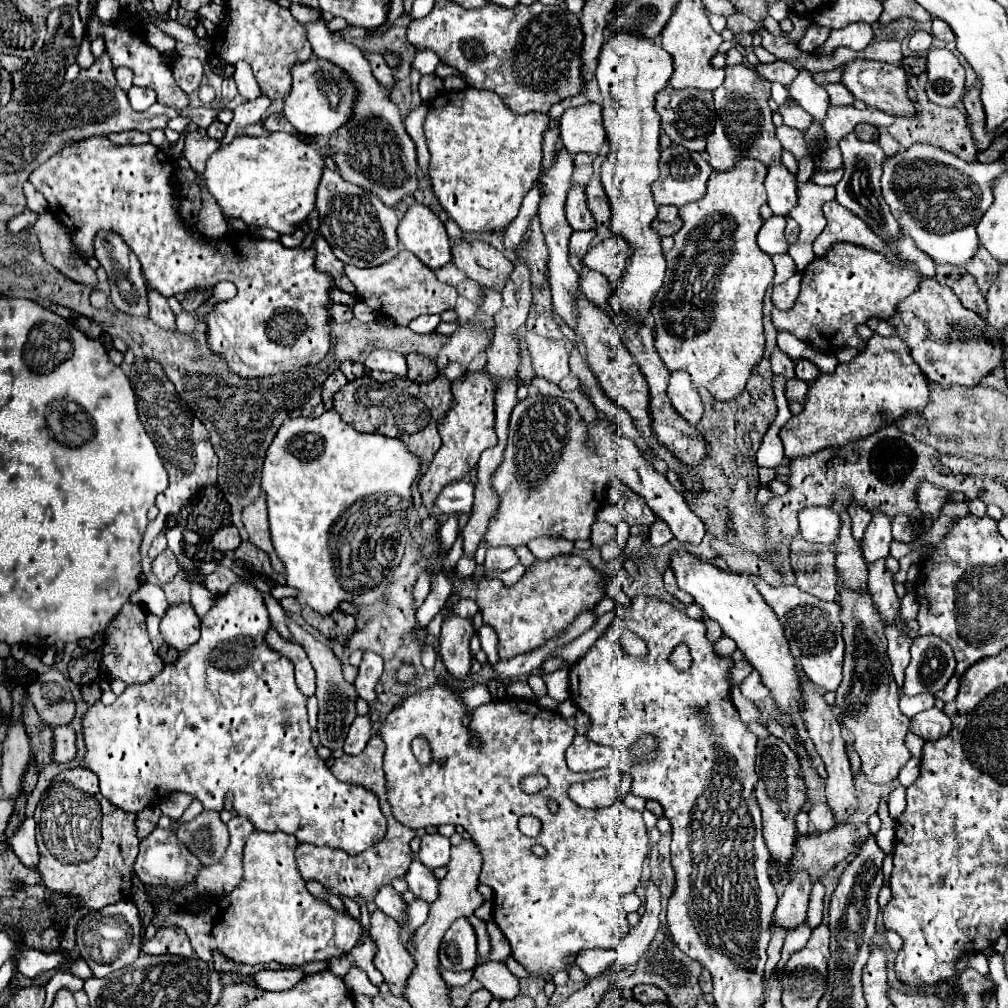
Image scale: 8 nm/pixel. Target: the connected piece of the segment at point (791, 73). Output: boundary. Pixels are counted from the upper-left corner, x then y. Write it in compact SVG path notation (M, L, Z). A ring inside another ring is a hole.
M773 62L773 64L759 64L757 66L757 74L769 82L779 82L785 88L791 86L791 82L797 78L799 70L793 68L787 62Z

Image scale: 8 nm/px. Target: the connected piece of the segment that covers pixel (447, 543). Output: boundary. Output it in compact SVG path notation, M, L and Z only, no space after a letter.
M449 516L449 520L441 526L441 530L439 530L439 538L441 538L441 550L443 552L449 552L451 550L451 546L453 546L453 542L455 542L455 538L457 538L457 520L455 520L455 516Z

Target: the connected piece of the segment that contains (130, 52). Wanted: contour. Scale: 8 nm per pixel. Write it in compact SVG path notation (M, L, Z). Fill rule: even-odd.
M93 6L93 14L87 22L87 34L91 38L97 38L101 36L105 40L105 46L107 46L107 54L113 62L115 68L119 66L127 66L133 70L135 74L135 80L133 84L135 86L143 86L143 88L151 88L157 92L157 102L169 106L169 108L175 108L175 110L183 110L189 106L189 96L177 86L177 82L173 80L173 70L169 64L163 62L163 54L153 48L151 44L147 44L147 40L143 38L143 32L141 30L129 30L129 28L123 28L123 30L117 30L115 24L103 24L97 14L95 14L95 6Z

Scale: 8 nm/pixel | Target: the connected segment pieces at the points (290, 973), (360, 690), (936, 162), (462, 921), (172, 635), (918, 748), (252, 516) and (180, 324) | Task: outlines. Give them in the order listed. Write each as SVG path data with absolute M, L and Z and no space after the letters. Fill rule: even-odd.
M261 970L253 974L253 980L261 990L289 990L305 976L303 970Z
M367 652L363 656L363 662L359 666L359 674L355 678L355 688L357 694L369 702L369 706L373 706L377 702L377 694L375 694L375 684L379 682L383 674L383 660L381 656L377 656L375 652Z
M919 142L883 160L881 190L901 230L909 234L935 264L965 266L977 252L979 238L975 228L993 204L991 180L1001 170L1005 170L1003 162L999 162L999 166L997 162L965 162L939 146Z
M457 918L443 936L439 962L453 972L473 970L477 966L477 936L467 918Z
M191 604L171 606L161 620L161 636L169 646L177 650L195 644L199 640L199 618L193 612L193 606Z
M907 734L905 744L907 744L907 748L909 748L911 756L919 758L919 756L921 756L921 752L923 752L923 744L925 744L925 742L923 742L923 738L919 738L919 736L915 736L915 734Z
M259 494L257 500L253 500L249 506L243 508L243 524L245 524L247 532L249 532L249 542L269 554L271 566L273 566L275 572L283 572L283 564L281 564L279 556L275 554L273 542L269 540L269 524L267 524L265 494Z
M182 312L179 315L175 316L176 318L176 325L177 325L177 330L183 334L191 334L194 332L195 327L196 327L196 320L189 316L189 314L184 314ZM185 316L185 318L183 318Z

